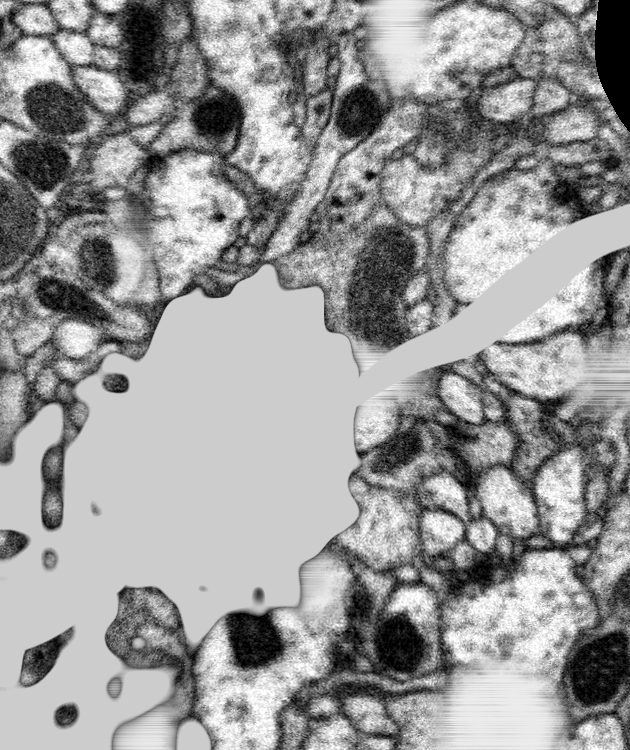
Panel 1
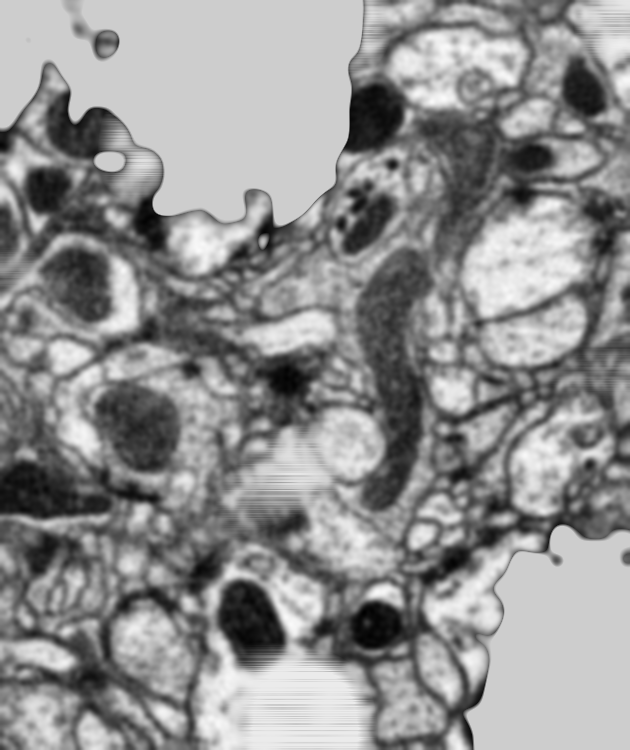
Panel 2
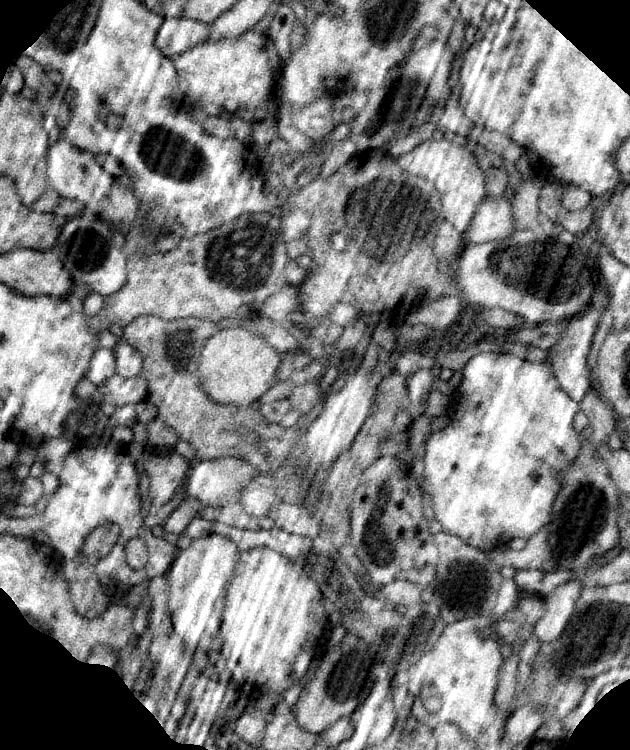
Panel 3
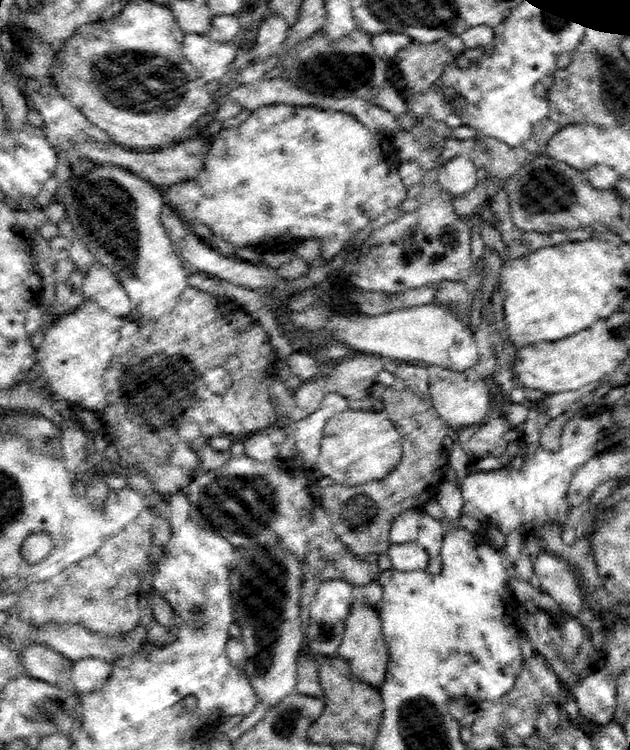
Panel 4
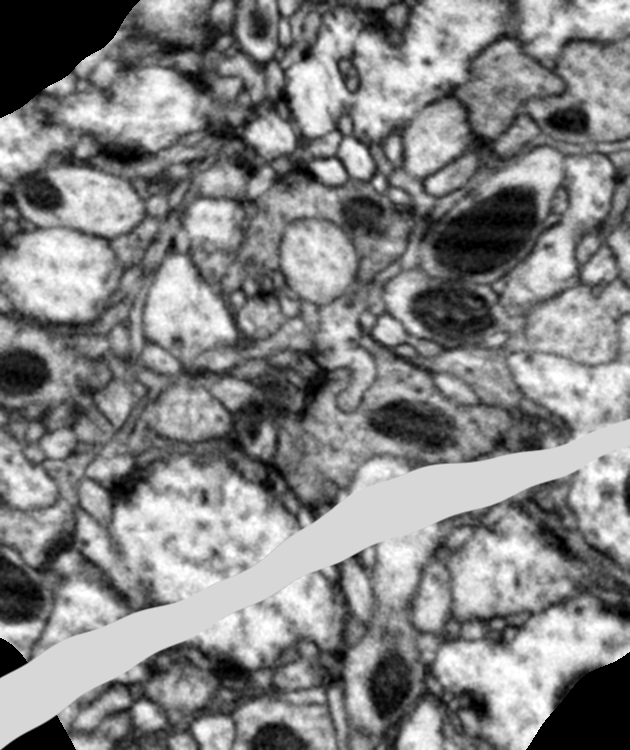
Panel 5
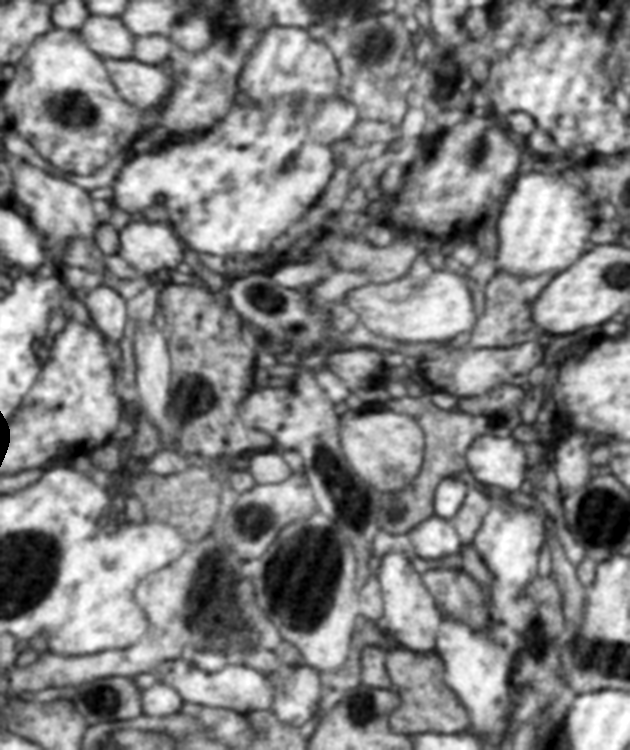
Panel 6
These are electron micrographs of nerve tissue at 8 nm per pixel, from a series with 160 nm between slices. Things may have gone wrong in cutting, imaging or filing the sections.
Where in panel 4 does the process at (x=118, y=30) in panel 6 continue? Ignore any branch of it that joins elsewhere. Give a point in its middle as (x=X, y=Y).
(x=194, y=18)

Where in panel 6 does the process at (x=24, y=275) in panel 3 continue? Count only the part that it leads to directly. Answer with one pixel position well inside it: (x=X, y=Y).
(x=410, y=613)

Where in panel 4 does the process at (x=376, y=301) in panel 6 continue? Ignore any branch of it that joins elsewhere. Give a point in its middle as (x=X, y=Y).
(x=433, y=335)

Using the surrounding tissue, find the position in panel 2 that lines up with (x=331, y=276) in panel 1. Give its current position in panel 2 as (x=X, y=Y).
(x=341, y=290)

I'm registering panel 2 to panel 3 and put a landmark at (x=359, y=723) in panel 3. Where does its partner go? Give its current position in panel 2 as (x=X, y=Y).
(x=550, y=117)

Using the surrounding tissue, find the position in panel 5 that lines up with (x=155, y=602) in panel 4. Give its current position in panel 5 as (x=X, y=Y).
(x=585, y=280)

